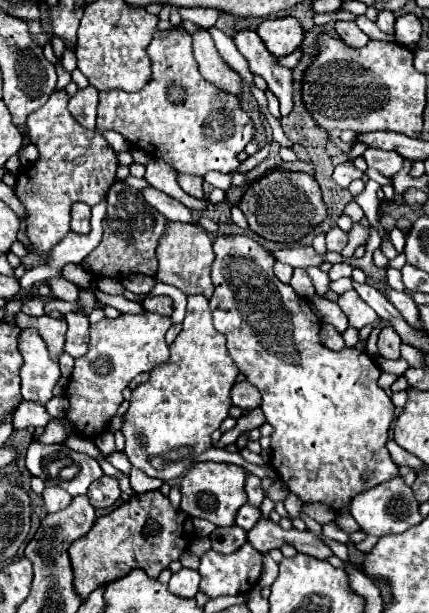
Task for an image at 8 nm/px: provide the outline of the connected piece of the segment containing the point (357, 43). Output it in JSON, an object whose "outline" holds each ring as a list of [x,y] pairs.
{"outline":[[[336,22],[334,30],[340,36],[340,40],[344,40],[352,48],[362,48],[370,40],[354,22]]]}

